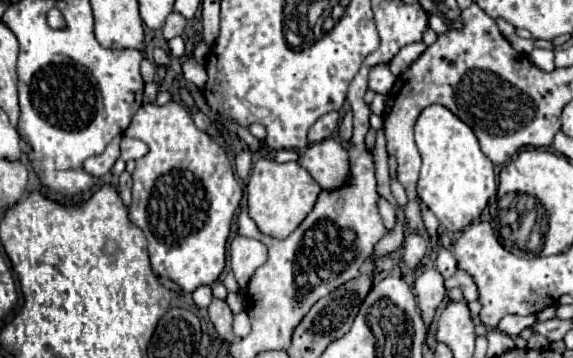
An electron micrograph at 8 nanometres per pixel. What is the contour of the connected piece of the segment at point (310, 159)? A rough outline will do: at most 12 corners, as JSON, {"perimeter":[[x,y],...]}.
{"perimeter":[[342,141],[312,143],[298,163],[324,191],[348,183]]}

